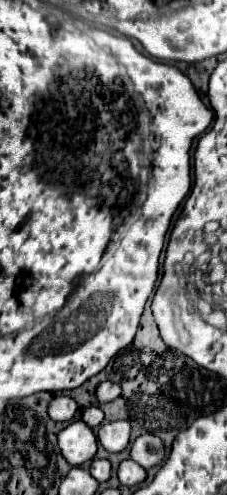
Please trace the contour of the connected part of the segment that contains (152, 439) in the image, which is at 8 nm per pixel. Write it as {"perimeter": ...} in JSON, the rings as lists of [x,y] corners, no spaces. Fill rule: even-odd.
{"perimeter":[[[143,434],[139,436],[131,446],[131,458],[141,464],[145,470],[157,466],[165,458],[165,444],[155,434]]]}

